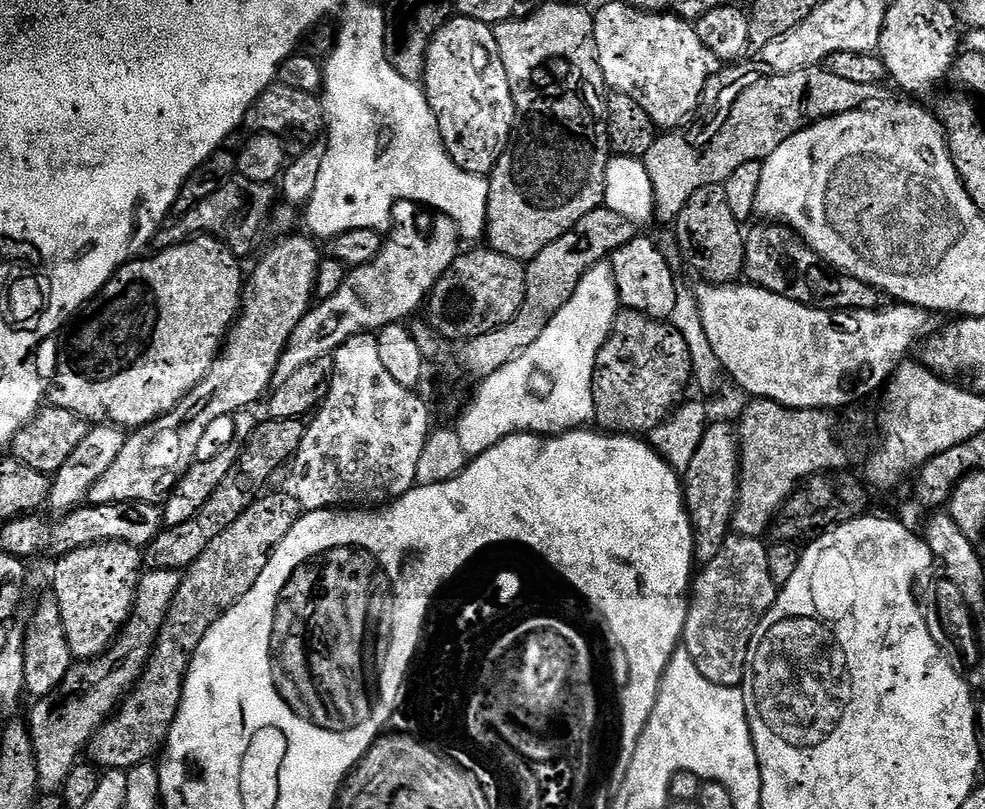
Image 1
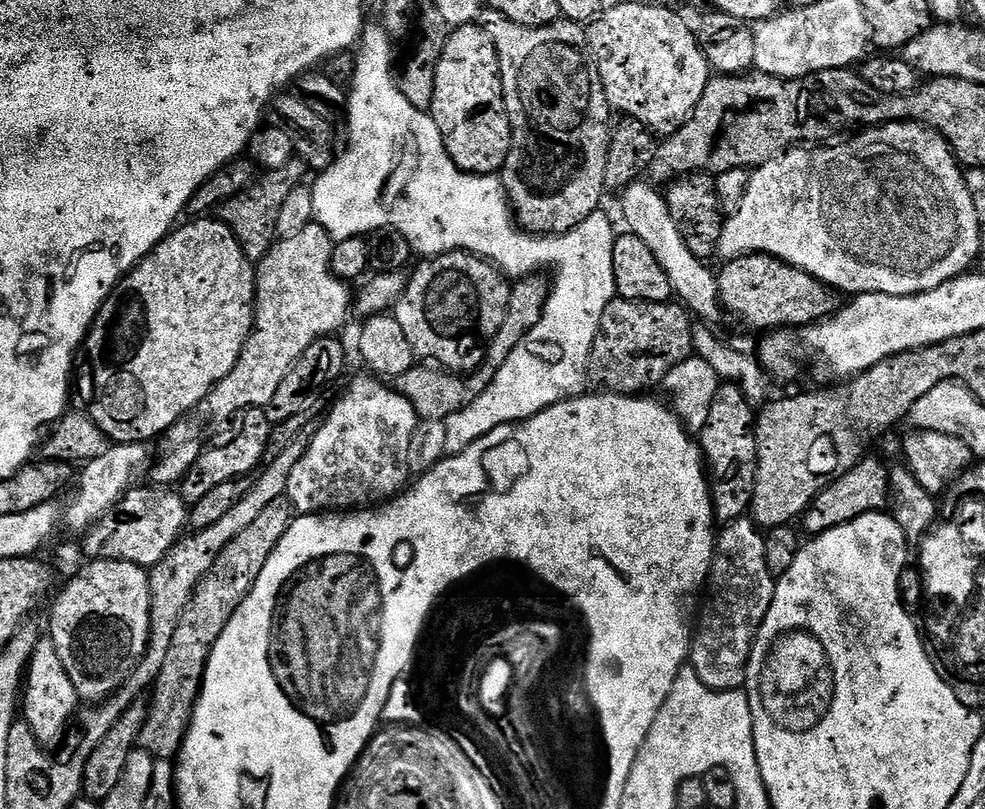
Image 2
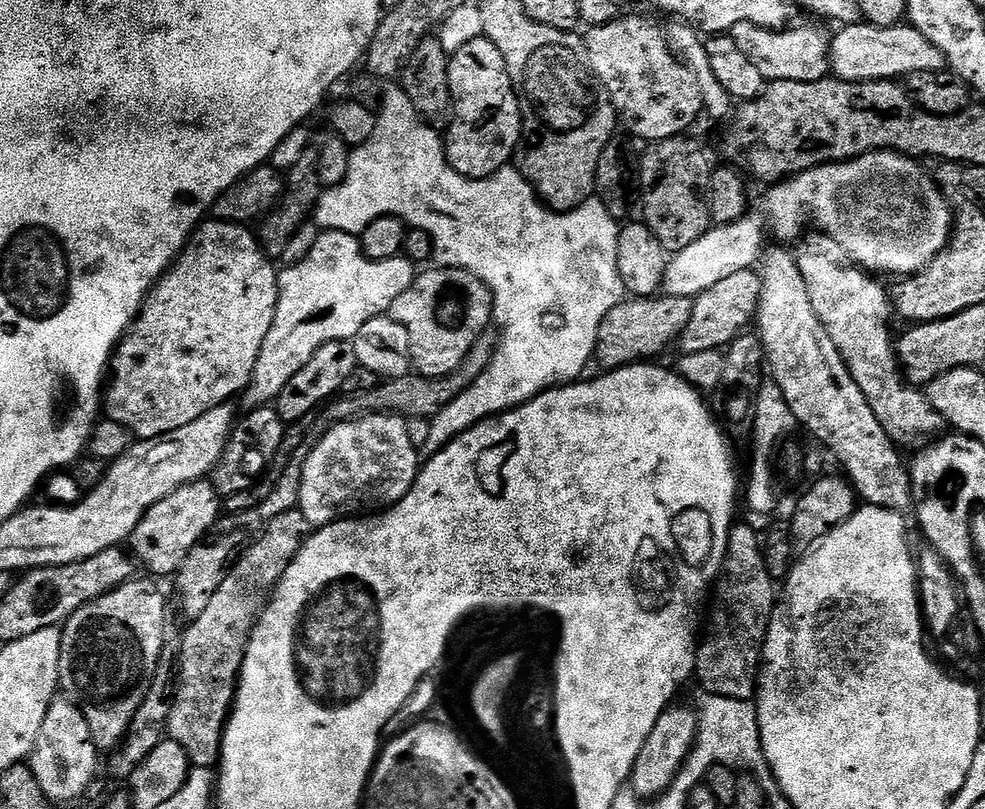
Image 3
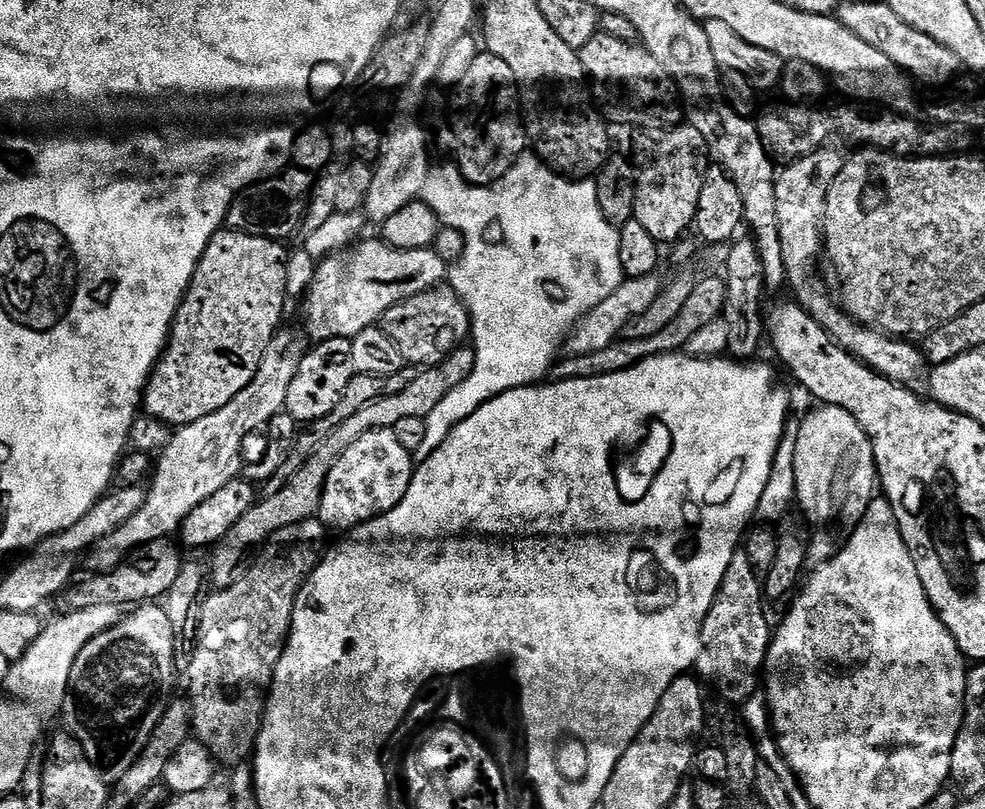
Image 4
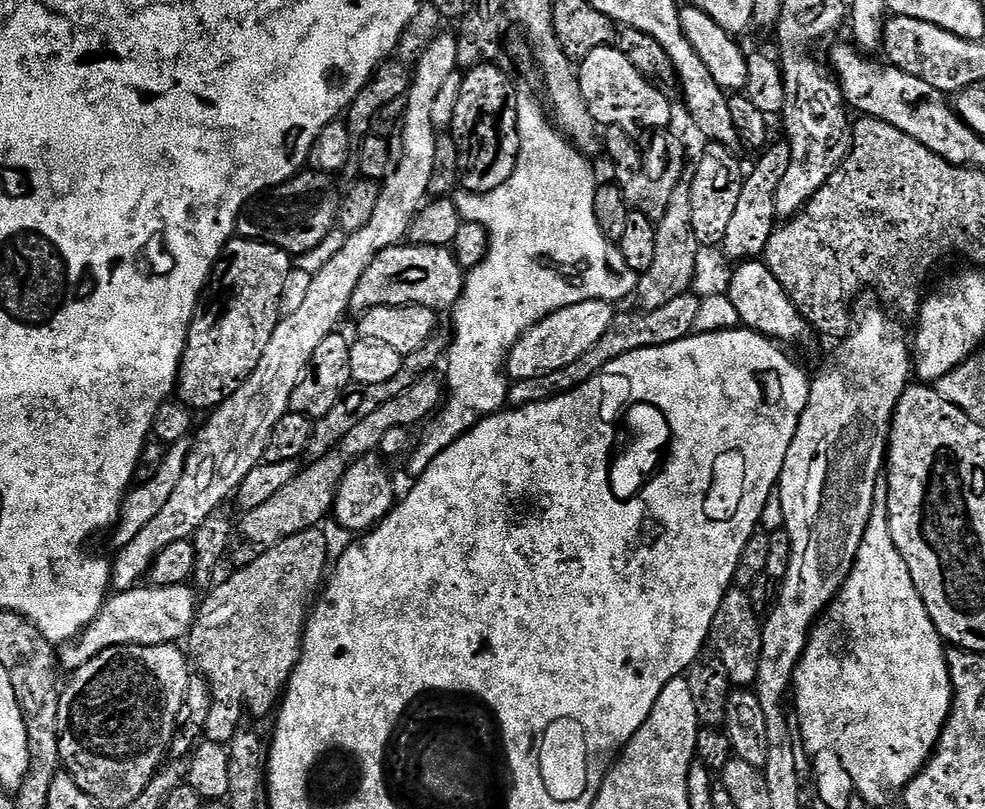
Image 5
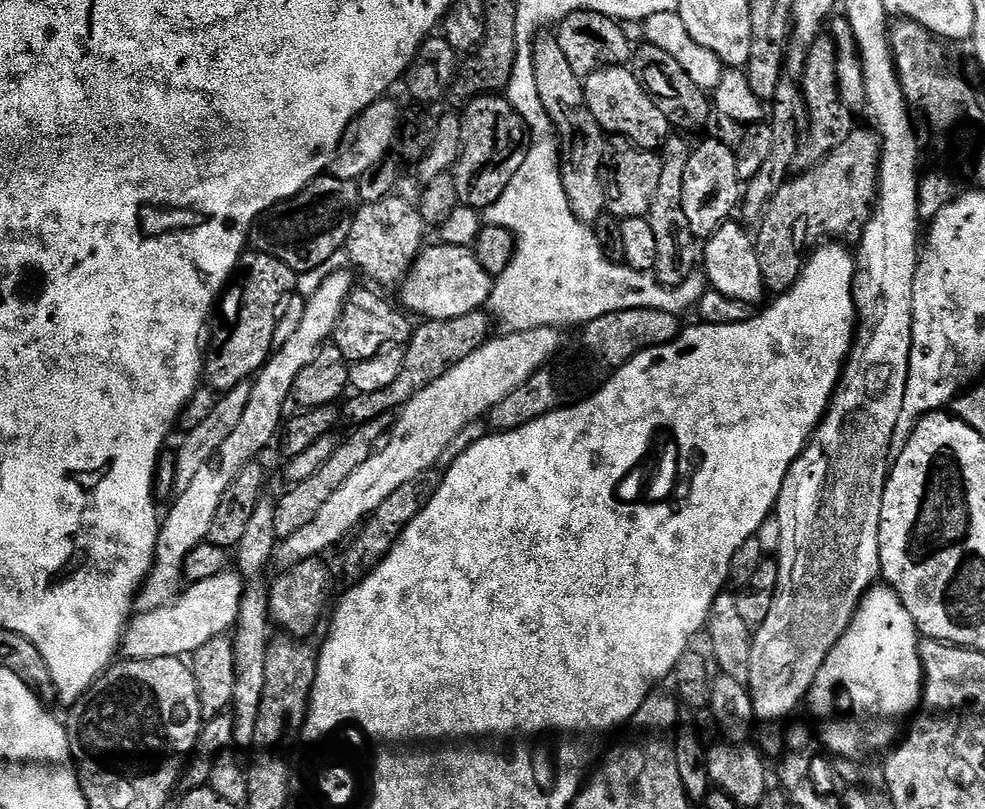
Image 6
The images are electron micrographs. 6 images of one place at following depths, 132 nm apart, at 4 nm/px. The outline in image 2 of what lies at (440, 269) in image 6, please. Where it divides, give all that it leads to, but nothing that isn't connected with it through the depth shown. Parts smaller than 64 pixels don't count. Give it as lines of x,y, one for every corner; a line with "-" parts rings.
310,223
298,234
283,237
272,245
263,260
259,261
256,274
256,322
252,336
244,347
240,360
211,394
200,403
199,415
212,416
219,410
228,416
231,412
243,413
250,408
267,409
271,405
274,394
278,394
278,386
282,386
282,378
290,374
290,370
306,354
308,347
321,336
339,333
339,328
348,320
348,311
353,311
354,296
348,293
349,285
336,275
332,268
332,249
334,238
321,224

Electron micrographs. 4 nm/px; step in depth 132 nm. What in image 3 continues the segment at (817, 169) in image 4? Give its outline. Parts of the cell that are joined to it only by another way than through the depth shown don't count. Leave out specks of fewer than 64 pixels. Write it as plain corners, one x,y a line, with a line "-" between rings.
816,235
820,236
801,239
800,252
795,253
810,294
810,306
822,304
822,311
816,315
818,322
822,322
826,334
830,334
830,342
834,342
858,390
866,394
874,418
878,418
882,430
886,430
897,446
916,444
927,436
939,437
946,428
942,414
934,410
927,395
911,383
901,369
892,336
894,309
886,288
876,281
879,279
870,278
863,268
851,263
829,236

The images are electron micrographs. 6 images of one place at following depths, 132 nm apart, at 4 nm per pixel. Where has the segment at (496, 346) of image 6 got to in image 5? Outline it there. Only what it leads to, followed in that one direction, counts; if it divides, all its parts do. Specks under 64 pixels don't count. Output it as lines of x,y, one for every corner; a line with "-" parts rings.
609,299
578,302
574,306
551,312
547,318
524,332
522,338
518,338
516,345
509,350
507,375
513,381
533,380
554,370
562,370
562,366
570,366
570,362
578,362
586,350
594,350
594,346
602,342
602,334
610,330
610,322
614,322
617,314
617,305

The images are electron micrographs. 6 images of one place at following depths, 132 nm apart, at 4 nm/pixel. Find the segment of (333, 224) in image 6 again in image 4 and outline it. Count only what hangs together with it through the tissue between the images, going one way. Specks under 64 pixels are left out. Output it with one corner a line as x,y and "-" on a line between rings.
289,166
269,176
266,180
260,180
249,188
243,188
232,199
232,205
228,211
227,227
234,232
245,232
251,236
265,236
271,240
288,242
300,231
300,223
308,209
308,203
312,197
314,183
313,173
295,166

